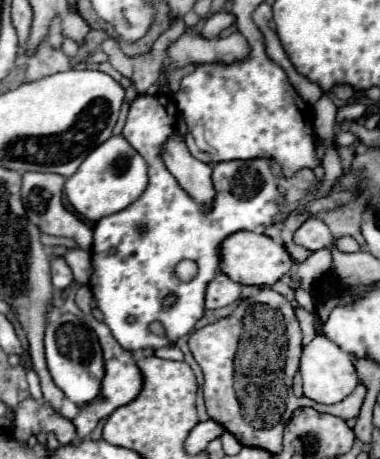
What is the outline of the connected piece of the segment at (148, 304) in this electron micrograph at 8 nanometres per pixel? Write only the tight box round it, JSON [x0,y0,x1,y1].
[89,93,357,351]

